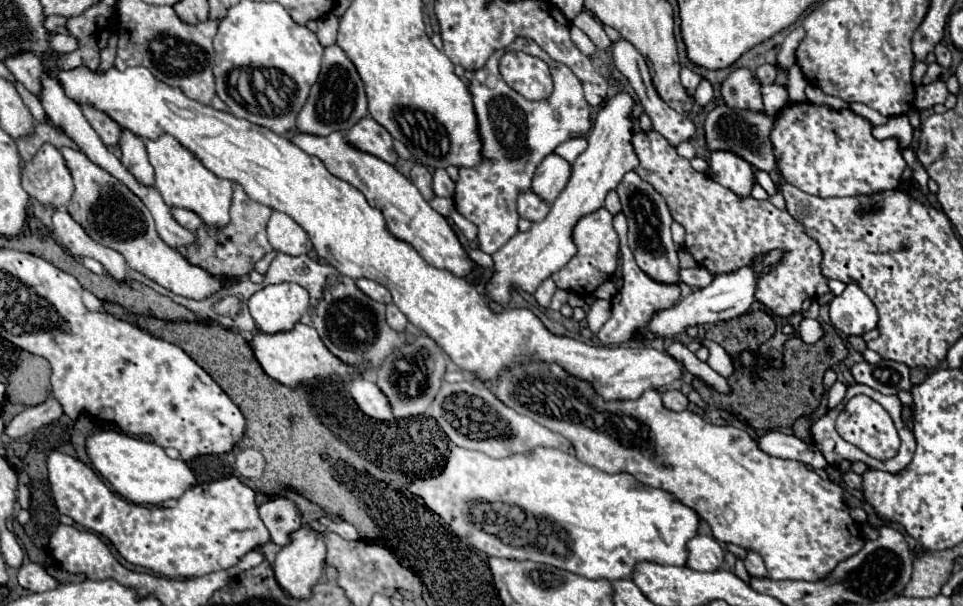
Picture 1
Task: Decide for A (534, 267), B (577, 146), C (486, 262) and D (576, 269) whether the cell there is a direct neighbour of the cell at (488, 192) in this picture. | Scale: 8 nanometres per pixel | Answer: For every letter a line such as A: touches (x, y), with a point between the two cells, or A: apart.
A: touches (504, 244)
B: touches (567, 140)
C: touches (485, 252)
D: apart

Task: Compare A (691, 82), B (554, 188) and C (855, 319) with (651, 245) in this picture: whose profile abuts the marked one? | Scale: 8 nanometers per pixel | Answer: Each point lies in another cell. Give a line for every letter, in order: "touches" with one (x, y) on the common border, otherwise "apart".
A: apart
B: apart
C: apart

